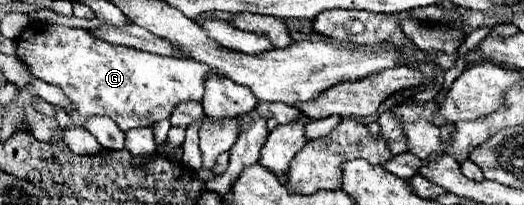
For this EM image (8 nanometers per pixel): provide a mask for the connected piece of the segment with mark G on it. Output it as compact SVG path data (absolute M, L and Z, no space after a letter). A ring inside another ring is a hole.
M32 22L16 42L16 56L28 66L28 70L36 78L62 88L72 102L70 118L74 126L82 126L88 116L110 116L122 132L152 126L170 118L172 108L178 102L200 102L206 78L224 76L220 70L198 60L140 52L130 46L110 44L82 28L48 22Z

